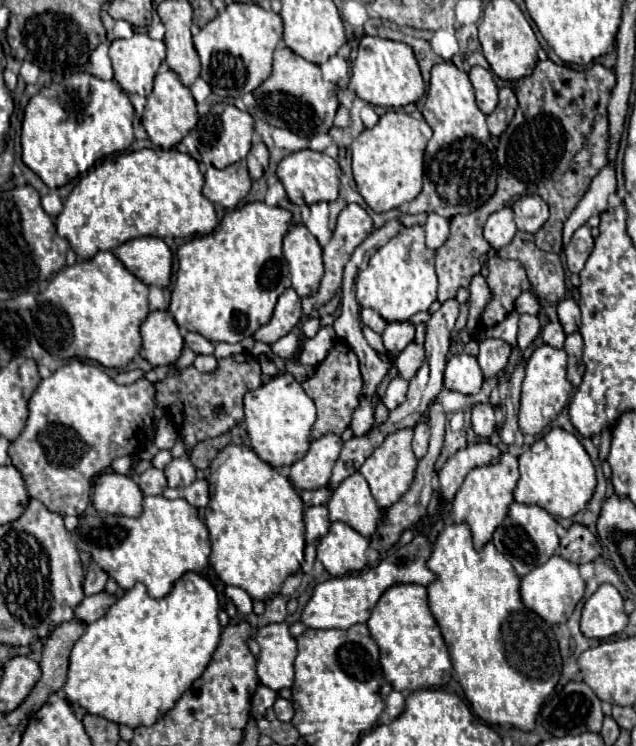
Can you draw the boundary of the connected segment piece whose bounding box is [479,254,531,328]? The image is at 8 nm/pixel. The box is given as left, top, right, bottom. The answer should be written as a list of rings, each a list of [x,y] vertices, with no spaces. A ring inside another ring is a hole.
[[[495,254],[493,258],[489,258],[487,268],[487,286],[491,290],[491,300],[479,320],[479,324],[485,328],[503,322],[505,316],[513,312],[517,296],[531,288],[527,272],[523,264],[519,264],[519,260],[501,258],[499,254]]]

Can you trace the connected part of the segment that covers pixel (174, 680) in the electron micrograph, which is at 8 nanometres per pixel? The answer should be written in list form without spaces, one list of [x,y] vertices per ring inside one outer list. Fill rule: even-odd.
[[[187,572],[161,600],[151,598],[143,584],[135,584],[107,610],[103,618],[87,624],[85,634],[75,642],[69,658],[69,676],[63,686],[69,704],[81,706],[89,714],[103,716],[111,722],[127,724],[129,728],[153,726],[171,708],[175,708],[185,690],[189,690],[189,686],[205,672],[219,644],[221,624],[217,620],[217,612],[217,592],[201,574]]]

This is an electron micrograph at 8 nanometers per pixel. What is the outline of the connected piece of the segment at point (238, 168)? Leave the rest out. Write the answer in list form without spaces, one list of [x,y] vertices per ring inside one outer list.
[[[245,160],[235,162],[223,170],[207,168],[203,196],[223,208],[235,208],[251,190],[251,178]]]

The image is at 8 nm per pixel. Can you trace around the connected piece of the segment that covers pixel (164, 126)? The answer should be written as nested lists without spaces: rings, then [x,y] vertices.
[[[171,70],[165,72],[165,74],[157,74],[153,92],[147,98],[145,112],[143,112],[143,126],[145,126],[145,130],[149,134],[149,140],[155,146],[161,146],[165,150],[175,148],[195,128],[197,120],[199,120],[199,114],[197,114],[191,90],[181,84],[179,76],[175,72],[171,72]]]

